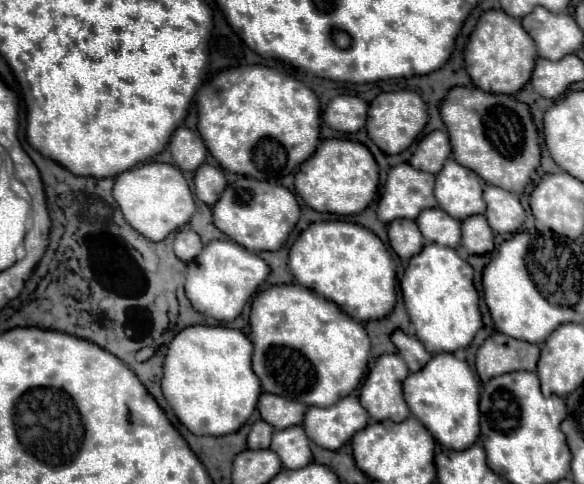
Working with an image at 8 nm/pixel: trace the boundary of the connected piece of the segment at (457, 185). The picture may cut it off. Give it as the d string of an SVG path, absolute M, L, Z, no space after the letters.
M454 158L444 162L442 172L436 174L436 200L438 206L456 220L466 220L474 214L484 214L486 204L482 198L484 182L476 172L460 166Z

